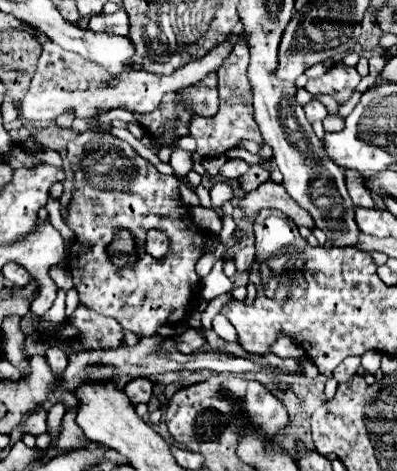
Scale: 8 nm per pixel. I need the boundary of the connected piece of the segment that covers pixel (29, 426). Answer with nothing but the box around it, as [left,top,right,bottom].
[21,409,47,435]

